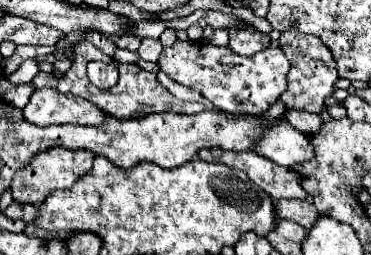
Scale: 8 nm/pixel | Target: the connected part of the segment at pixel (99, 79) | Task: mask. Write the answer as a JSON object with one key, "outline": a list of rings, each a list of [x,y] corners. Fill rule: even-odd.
{"outline":[[[94,61],[94,63],[88,63],[88,79],[100,87],[100,89],[108,89],[116,83],[116,77],[118,77],[118,71],[116,71],[116,65],[108,65],[108,63],[100,63],[100,61]]]}

